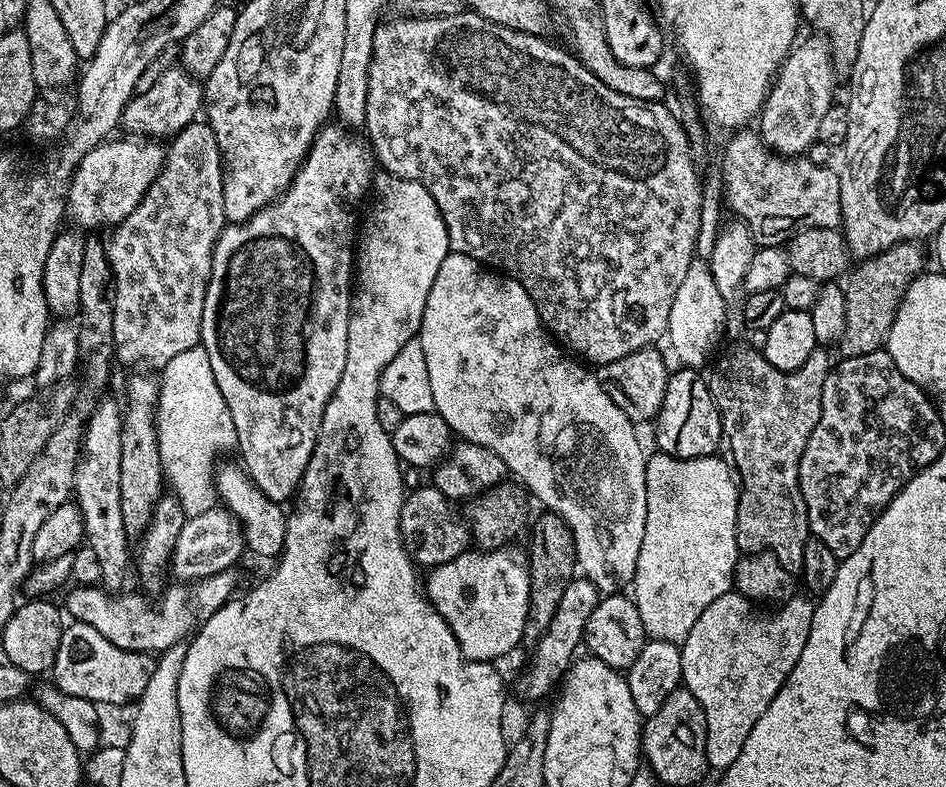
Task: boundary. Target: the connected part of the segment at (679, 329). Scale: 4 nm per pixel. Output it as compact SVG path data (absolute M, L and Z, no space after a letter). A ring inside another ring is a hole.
M702 256L695 257L674 296L666 333L666 338L670 340L681 365L697 370L705 367L704 364L713 354L724 334L726 311L728 305L714 283L708 260Z

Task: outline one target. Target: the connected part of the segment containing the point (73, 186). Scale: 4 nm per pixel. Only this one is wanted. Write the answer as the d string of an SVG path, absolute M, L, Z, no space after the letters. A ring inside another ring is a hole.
M152 138L132 139L136 140L112 140L109 144L100 144L85 151L69 181L66 197L66 216L69 221L74 220L75 227L100 230L96 228L120 224L153 184L164 165L165 145L155 144Z

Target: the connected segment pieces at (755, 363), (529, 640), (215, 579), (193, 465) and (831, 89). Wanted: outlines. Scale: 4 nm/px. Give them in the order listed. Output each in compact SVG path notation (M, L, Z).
M736 344L716 364L712 376L707 377L708 388L720 411L720 421L724 431L723 439L728 444L727 455L731 467L738 477L738 518L736 519L736 544L741 553L769 552L786 566L786 570L798 574L802 570L802 550L810 538L806 502L800 489L800 463L802 450L818 426L822 410L822 386L830 371L828 356L823 347L816 347L810 358L793 372L779 372L778 369L765 367L764 380L760 380L762 367L761 349L748 344Z
M541 511L541 516L531 521L532 541L526 544L528 573L530 574L530 606L526 614L523 647L535 649L536 643L546 634L546 626L554 619L558 602L562 602L562 590L574 579L578 572L576 547L572 528L556 512Z
M227 568L204 580L173 583L173 588L172 585L165 587L157 604L151 604L148 601L151 599L144 594L120 596L124 594L109 594L100 586L76 588L68 596L67 615L73 621L94 626L107 641L122 650L159 654L170 646L187 641L201 624L233 599L237 591L236 574L236 568Z
M203 346L182 350L178 358L170 358L158 379L160 397L156 407L156 433L164 479L171 495L182 506L185 517L206 514L206 510L218 504L214 483L214 469L218 464L216 455L236 448L230 406L226 406L226 398L222 398L222 390L218 390L218 382L214 382L214 370L210 370L210 358L206 358Z
M811 34L793 47L776 73L764 107L758 113L758 131L764 147L778 156L799 156L817 143L818 125L834 102L838 73L832 62L832 48L819 34Z

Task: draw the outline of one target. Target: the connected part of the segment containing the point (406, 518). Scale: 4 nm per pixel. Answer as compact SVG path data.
M431 486L425 488L416 488L407 493L402 502L402 514L400 515L400 533L402 542L406 546L408 556L412 563L424 570L431 570L442 566L442 562L450 562L458 558L458 554L469 551L473 543L472 530L468 526L467 519L455 512L453 501L447 500L439 490Z

